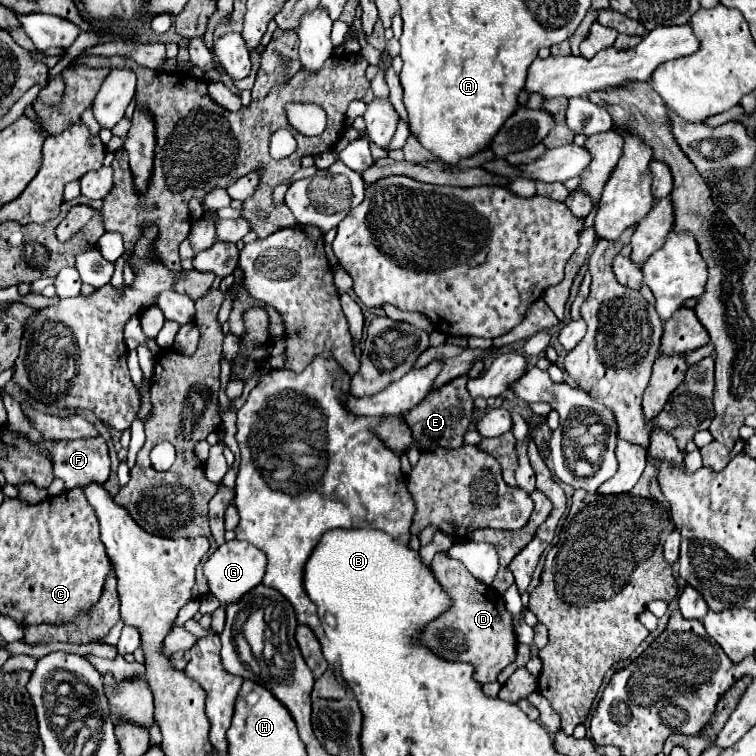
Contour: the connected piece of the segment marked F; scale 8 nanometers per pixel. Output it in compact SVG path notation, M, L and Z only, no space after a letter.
M101 436L87 440L43 442L53 456L55 476L71 488L85 488L85 484L105 484L111 472L107 444Z

